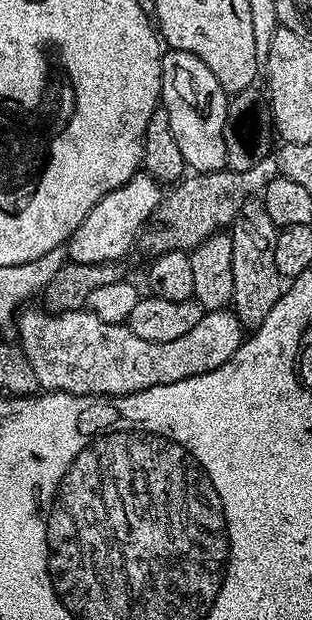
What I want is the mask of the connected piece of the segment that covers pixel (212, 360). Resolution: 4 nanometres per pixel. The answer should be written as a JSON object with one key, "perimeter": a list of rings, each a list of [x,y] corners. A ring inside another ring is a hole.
{"perimeter":[[[23,308],[16,317],[17,340],[43,390],[93,397],[123,397],[148,387],[176,383],[192,375],[216,371],[242,346],[244,326],[230,309],[203,312],[192,331],[172,339],[172,343],[152,343],[140,339],[129,324],[104,323],[85,308],[67,313],[51,313],[45,308]]]}

